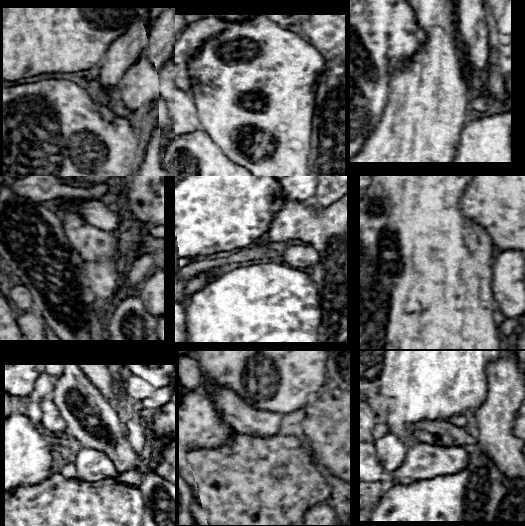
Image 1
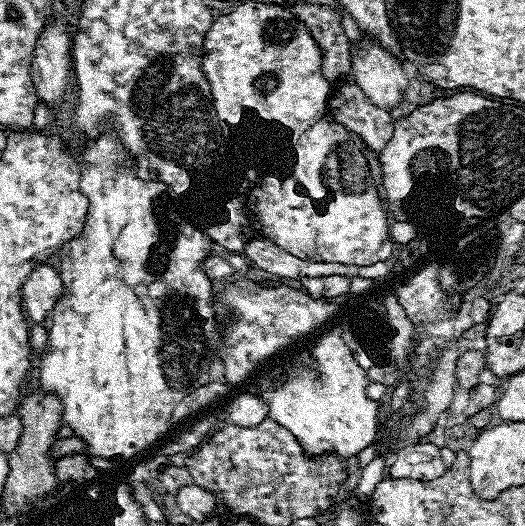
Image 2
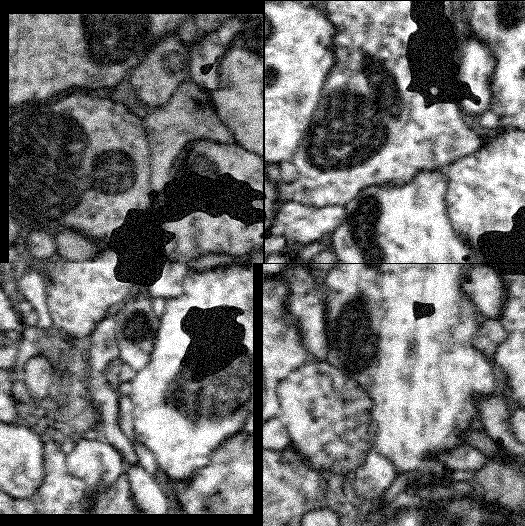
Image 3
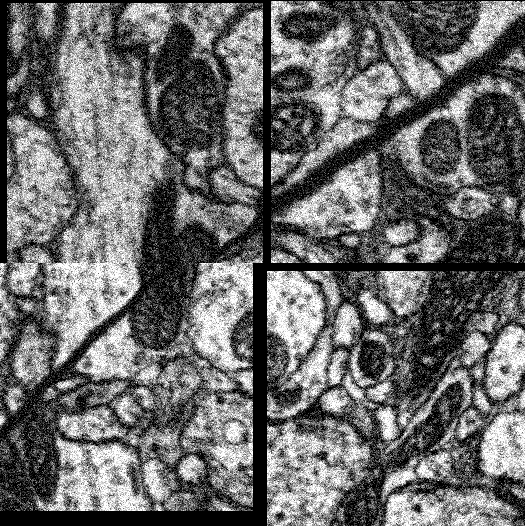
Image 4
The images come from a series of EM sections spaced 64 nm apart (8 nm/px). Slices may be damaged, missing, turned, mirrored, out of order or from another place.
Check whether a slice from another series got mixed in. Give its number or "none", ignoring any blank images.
none

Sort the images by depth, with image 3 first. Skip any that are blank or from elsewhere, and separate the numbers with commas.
3, 2, 1, 4

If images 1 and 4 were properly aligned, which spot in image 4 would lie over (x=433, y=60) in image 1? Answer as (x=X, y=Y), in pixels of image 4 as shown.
(x=90, y=67)

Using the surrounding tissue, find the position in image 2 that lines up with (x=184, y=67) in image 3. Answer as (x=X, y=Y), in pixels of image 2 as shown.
(x=351, y=57)

